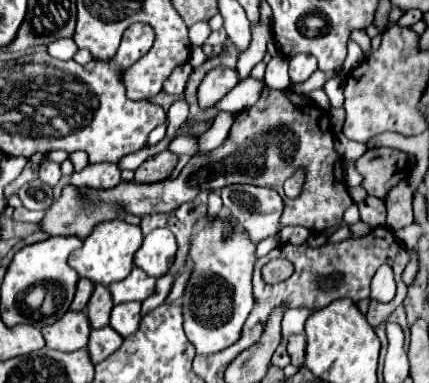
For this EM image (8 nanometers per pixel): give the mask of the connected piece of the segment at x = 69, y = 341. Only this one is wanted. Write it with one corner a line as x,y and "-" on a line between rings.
68,311
56,323
42,329
46,345
50,349
60,351
78,351
88,345
88,335
92,327
88,323
88,315
84,311

